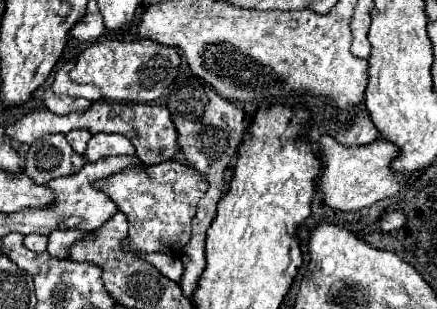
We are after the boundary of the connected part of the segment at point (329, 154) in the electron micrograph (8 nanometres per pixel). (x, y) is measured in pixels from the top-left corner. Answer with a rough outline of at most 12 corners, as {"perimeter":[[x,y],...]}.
{"perimeter":[[321,136],[315,186],[329,208],[355,212],[407,182],[381,138],[345,148]]}

